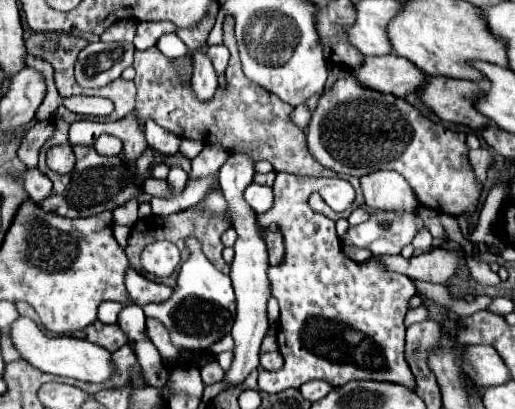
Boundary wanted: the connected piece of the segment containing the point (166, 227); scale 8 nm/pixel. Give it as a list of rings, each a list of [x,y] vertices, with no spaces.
[[[200,201],[200,203],[198,203],[198,205],[196,205],[196,207],[190,207],[190,209],[186,209],[186,211],[180,211],[180,213],[174,213],[174,215],[172,215],[172,217],[168,217],[168,219],[162,219],[162,217],[146,217],[146,219],[138,219],[138,221],[136,221],[136,223],[134,223],[134,227],[132,227],[132,235],[130,235],[130,239],[128,239],[128,245],[126,245],[126,255],[128,255],[128,261],[130,261],[130,263],[132,263],[132,265],[134,265],[134,267],[136,267],[136,269],[138,269],[138,271],[143,273],[143,268],[140,263],[142,249],[144,249],[144,247],[146,247],[146,245],[150,245],[150,243],[154,243],[154,241],[158,241],[158,239],[168,239],[168,241],[172,241],[172,243],[174,243],[174,245],[176,245],[176,247],[178,247],[178,249],[180,249],[181,263],[177,267],[177,269],[174,271],[173,275],[171,275],[170,277],[165,278],[165,279],[155,278],[155,280],[173,288],[176,285],[176,279],[177,279],[177,275],[178,275],[179,269],[181,267],[181,264],[184,263],[184,261],[186,261],[186,259],[188,259],[188,249],[186,249],[186,247],[184,247],[184,237],[188,237],[188,235],[194,235],[194,237],[198,237],[198,239],[200,239],[200,241],[202,241],[202,243],[204,243],[204,255],[206,255],[207,259],[212,263],[212,265],[216,265],[216,267],[218,267],[218,269],[220,269],[220,271],[222,271],[222,273],[228,273],[228,263],[226,263],[226,261],[224,261],[224,259],[222,259],[222,249],[224,249],[224,245],[222,245],[222,241],[220,241],[220,235],[222,235],[222,233],[224,233],[224,231],[226,231],[226,229],[228,229],[228,221],[226,221],[226,219],[224,219],[224,217],[208,217],[208,215],[206,215],[206,213],[204,213],[204,211],[202,211],[202,203],[204,203],[204,201]]]

